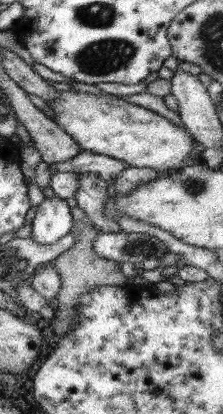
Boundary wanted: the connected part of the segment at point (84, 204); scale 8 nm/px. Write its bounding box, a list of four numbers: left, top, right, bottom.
[74,173,124,234]

